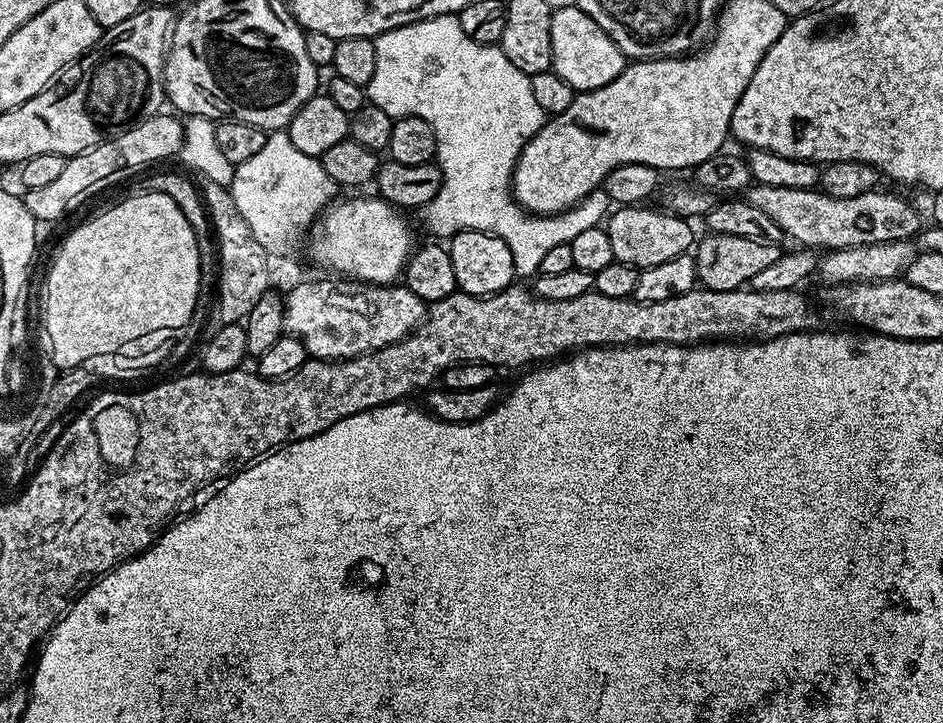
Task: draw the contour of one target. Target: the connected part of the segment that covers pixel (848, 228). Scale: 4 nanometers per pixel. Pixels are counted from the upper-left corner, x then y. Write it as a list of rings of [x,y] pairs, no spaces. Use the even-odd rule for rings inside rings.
[[[753,183],[747,189],[746,198],[758,210],[770,214],[774,222],[784,231],[785,237],[790,241],[797,240],[797,245],[808,250],[835,250],[838,248],[853,248],[854,246],[866,246],[878,242],[890,242],[891,240],[910,240],[921,231],[920,216],[916,208],[908,200],[895,196],[892,192],[880,192],[873,190],[858,194],[857,197],[832,197],[823,190],[816,188],[803,188],[802,190],[790,190],[786,186],[766,186]]]

